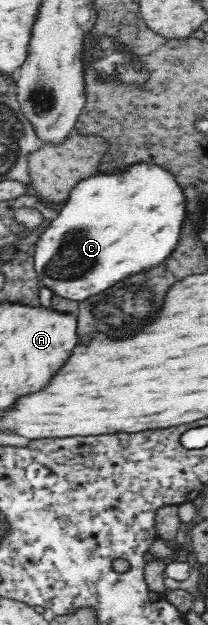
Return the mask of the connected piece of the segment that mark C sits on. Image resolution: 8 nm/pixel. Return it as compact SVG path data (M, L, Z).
M142 161L130 163L115 172L102 173L98 170L74 185L58 216L46 231L35 237L35 273L54 294L82 302L122 284L130 276L164 265L178 247L186 218L186 196L170 171Z

